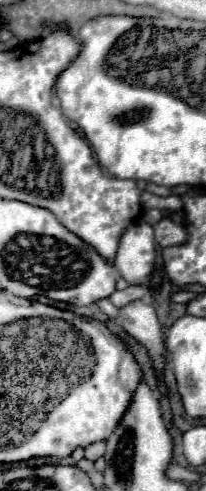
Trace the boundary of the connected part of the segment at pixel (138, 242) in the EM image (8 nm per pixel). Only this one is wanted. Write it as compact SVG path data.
M135 221L121 237L115 267L129 285L141 285L153 271L155 239L153 227L145 221Z

